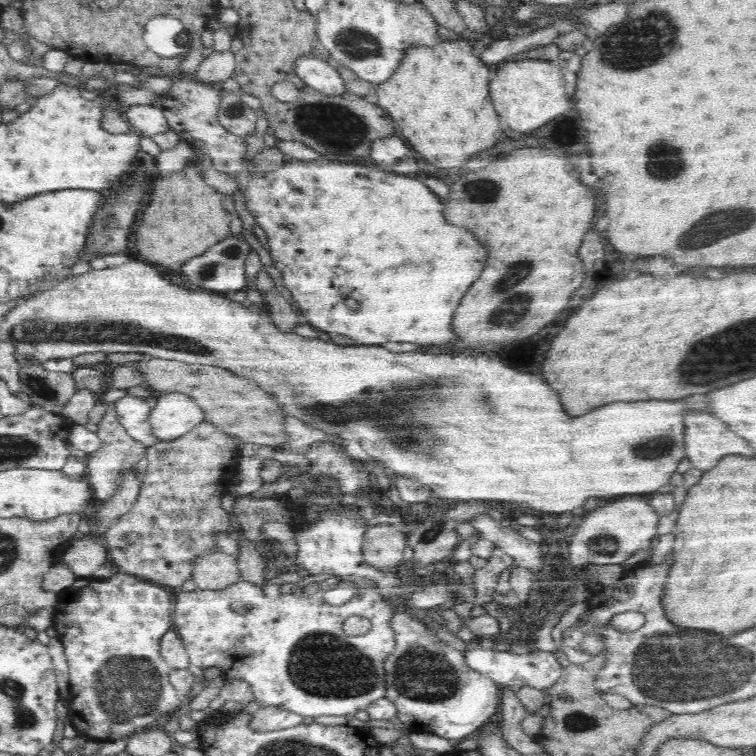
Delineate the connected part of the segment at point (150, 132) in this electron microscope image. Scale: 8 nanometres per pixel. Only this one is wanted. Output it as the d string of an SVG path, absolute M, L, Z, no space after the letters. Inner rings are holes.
M138 104L128 106L123 114L140 136L151 137L169 129L168 121L162 113L162 109L156 105Z

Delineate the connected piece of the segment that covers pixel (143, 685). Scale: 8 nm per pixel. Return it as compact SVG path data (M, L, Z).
M118 572L107 579L98 579L94 576L77 578L70 586L58 593L58 603L53 614L53 626L58 632L57 638L65 648L65 656L69 668L69 712L76 722L75 728L86 740L100 740L104 743L115 739L127 739L138 730L150 729L163 724L186 701L177 694L177 690L171 685L169 674L171 666L161 657L160 639L170 631L173 626L173 603L170 594L151 581L138 580L135 575Z

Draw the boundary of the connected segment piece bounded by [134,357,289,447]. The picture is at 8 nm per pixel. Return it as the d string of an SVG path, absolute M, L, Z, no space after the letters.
M147 357L146 360L134 363L136 369L145 376L141 385L157 395L180 392L190 396L204 411L204 422L216 425L218 430L236 437L243 442L279 447L286 444L289 438L284 431L284 409L268 392L264 392L254 380L240 378L228 369L212 365L188 364L178 360L166 360Z

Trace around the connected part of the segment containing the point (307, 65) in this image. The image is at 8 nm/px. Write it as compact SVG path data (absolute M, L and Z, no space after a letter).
M302 56L295 60L294 72L308 87L326 95L344 94L347 90L336 68L324 59Z

